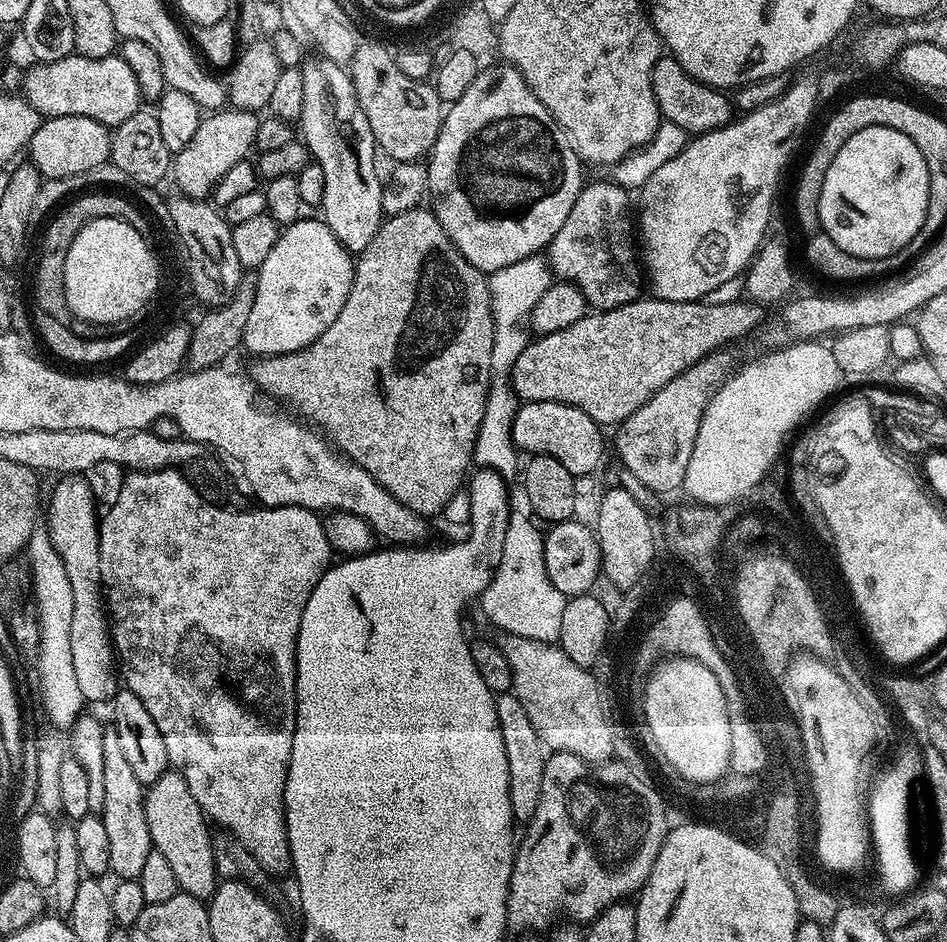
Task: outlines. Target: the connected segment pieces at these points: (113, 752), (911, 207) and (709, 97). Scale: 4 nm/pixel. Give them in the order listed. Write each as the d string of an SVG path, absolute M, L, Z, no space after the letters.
M111 726L104 728L102 738L103 793L106 794L102 813L106 826L107 841L110 842L109 869L113 877L122 880L139 880L142 866L146 863L146 854L154 851L150 830L144 813L145 785L138 782L138 777L126 762L118 739L118 734Z
M870 126L849 138L826 170L820 195L820 228L846 254L887 261L888 256L908 248L914 234L922 230L929 194L926 162L918 146L898 130Z
M661 54L658 62L654 62L652 75L654 98L658 102L661 117L674 126L682 126L682 130L689 134L699 134L718 130L722 126L731 124L734 119L734 104L728 100L723 91L717 90L698 82L690 74L682 70L682 66L671 54Z

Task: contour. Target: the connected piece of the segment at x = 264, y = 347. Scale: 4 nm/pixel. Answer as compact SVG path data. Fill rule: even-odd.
M301 218L287 225L260 263L257 294L247 319L243 347L259 358L310 346L346 306L355 273L353 253L334 238L334 230L323 219Z

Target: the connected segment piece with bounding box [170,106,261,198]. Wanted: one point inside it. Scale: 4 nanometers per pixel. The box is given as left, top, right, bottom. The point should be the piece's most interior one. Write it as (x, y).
(223, 137)

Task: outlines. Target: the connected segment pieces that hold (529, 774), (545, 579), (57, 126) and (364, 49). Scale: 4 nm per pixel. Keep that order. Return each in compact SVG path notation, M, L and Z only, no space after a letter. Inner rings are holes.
M514 692L495 695L495 712L498 714L499 729L502 731L503 745L506 749L507 784L510 786L511 812L515 821L526 824L532 820L541 797L542 777L547 753L537 731L534 730L530 716Z
M512 510L508 513L502 562L498 562L498 570L491 573L488 585L478 597L478 605L485 618L501 628L501 633L556 644L562 634L562 610L566 598L562 590L550 582L550 574L546 574L541 525L527 511L524 512Z
M49 116L41 119L38 130L26 145L26 156L48 180L68 180L71 176L84 176L95 168L109 163L112 155L112 133L102 122L85 116Z
M359 43L350 63L350 75L377 149L392 162L423 161L440 133L442 105L435 87L423 80L406 78L398 70L393 49L384 44Z

